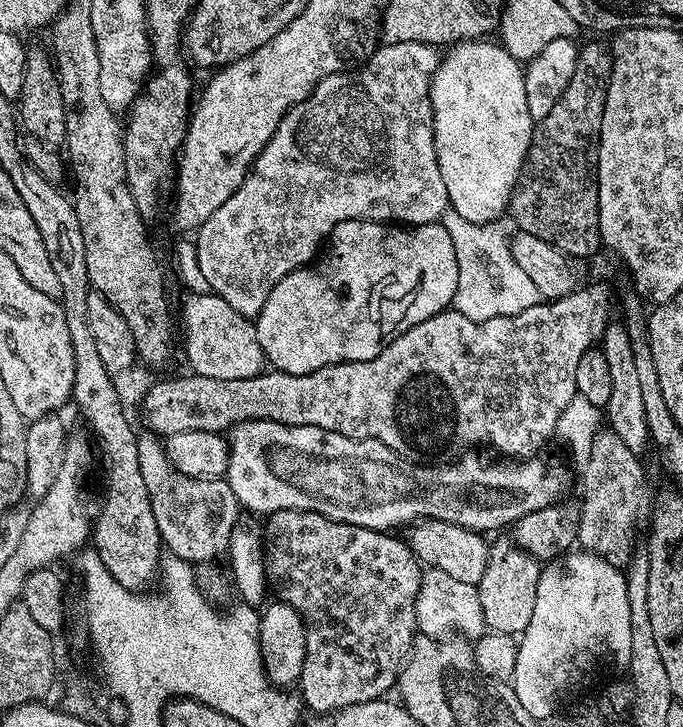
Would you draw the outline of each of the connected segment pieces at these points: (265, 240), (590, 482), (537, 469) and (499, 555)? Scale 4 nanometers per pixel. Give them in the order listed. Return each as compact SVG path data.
M398 42L397 44L384 44L377 47L376 51L359 65L355 70L335 72L324 76L318 82L311 94L300 104L295 104L288 113L278 122L270 142L257 156L247 176L218 210L206 218L194 236L197 250L198 267L206 278L209 289L215 295L221 296L238 314L249 318L259 316L266 298L270 298L270 290L286 278L294 270L303 268L312 263L321 251L322 245L327 241L328 235L338 226L338 222L347 220L378 220L381 222L395 222L401 226L413 224L434 224L449 211L446 182L442 182L442 170L438 170L438 154L434 146L434 118L432 117L432 103L430 102L430 86L432 76L436 72L442 59L441 53L433 45L414 42Z
M600 430L593 444L590 446L588 459L582 464L584 469L584 501L579 501L580 529L576 535L579 547L585 552L592 552L595 556L603 556L604 559L617 566L627 565L633 555L632 543L636 540L636 523L651 513L654 503L653 489L648 489L644 481L644 472L640 469L637 457L611 430Z
M247 420L241 424L235 424L230 429L228 442L228 470L226 479L230 490L234 490L234 498L240 503L241 509L252 512L277 512L278 510L302 510L303 512L317 512L326 517L327 520L337 520L346 522L354 526L363 528L374 528L377 530L396 530L399 524L411 525L417 520L441 520L442 522L454 522L458 526L468 528L471 532L489 534L495 528L507 529L509 526L521 520L526 514L534 510L542 510L546 506L557 503L564 492L564 472L560 468L555 468L552 464L547 464L541 458L495 458L491 460L488 456L479 456L479 451L468 450L461 460L456 460L453 464L403 464L401 453L394 451L390 446L386 446L377 440L355 440L349 436L343 436L330 430L322 430L318 426L290 426L282 422L270 422L269 420Z
M511 538L496 541L493 539L489 543L486 571L476 585L487 631L516 638L526 630L526 626L530 626L530 614L534 614L534 594L538 594L541 567L541 561L526 554L526 550L519 548Z

